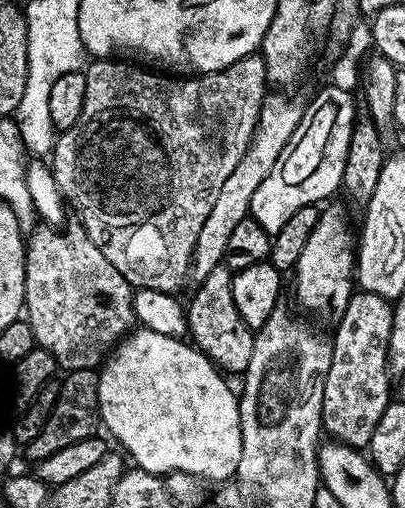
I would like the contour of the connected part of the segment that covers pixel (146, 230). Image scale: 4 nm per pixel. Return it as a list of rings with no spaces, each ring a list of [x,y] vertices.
[[[259,53],[247,54],[242,60],[238,60],[234,64],[230,64],[226,68],[222,68],[218,72],[210,72],[209,74],[196,74],[195,76],[172,76],[176,78],[167,78],[167,73],[157,72],[152,68],[140,66],[127,66],[127,61],[124,60],[92,60],[89,61],[89,66],[86,67],[86,104],[82,106],[82,116],[78,116],[78,124],[74,124],[74,128],[69,130],[59,131],[56,146],[50,155],[50,167],[54,180],[63,194],[64,198],[69,203],[76,205],[76,210],[80,213],[79,221],[82,223],[85,232],[90,236],[90,240],[94,240],[94,244],[103,250],[106,260],[110,260],[110,264],[114,264],[114,268],[118,268],[118,272],[122,272],[122,276],[128,283],[135,283],[141,290],[157,290],[163,294],[175,295],[176,290],[180,290],[184,286],[184,277],[187,279],[190,274],[192,264],[192,253],[198,244],[198,232],[202,232],[202,224],[206,221],[206,216],[210,216],[210,208],[214,208],[214,200],[218,196],[218,191],[221,190],[222,184],[226,181],[226,176],[230,176],[230,172],[234,172],[234,168],[238,168],[238,160],[242,160],[242,156],[246,152],[246,148],[252,143],[252,136],[256,133],[256,124],[260,121],[260,109],[264,103],[266,87],[269,85],[268,73],[266,72],[266,64],[263,57]]]

